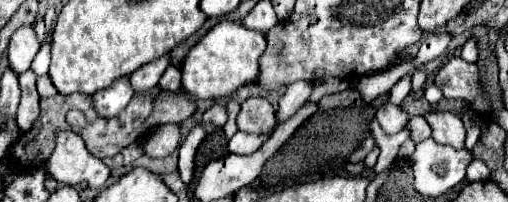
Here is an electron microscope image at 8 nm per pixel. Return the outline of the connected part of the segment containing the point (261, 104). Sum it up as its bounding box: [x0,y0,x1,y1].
[237,98,275,134]

